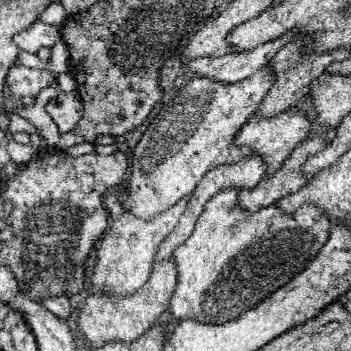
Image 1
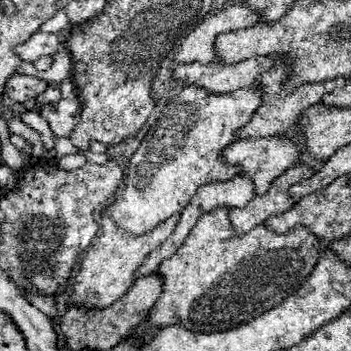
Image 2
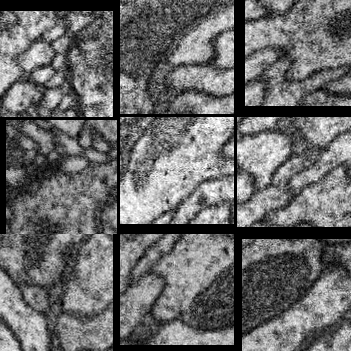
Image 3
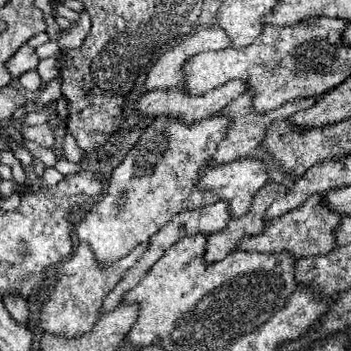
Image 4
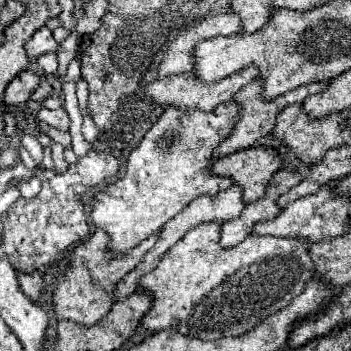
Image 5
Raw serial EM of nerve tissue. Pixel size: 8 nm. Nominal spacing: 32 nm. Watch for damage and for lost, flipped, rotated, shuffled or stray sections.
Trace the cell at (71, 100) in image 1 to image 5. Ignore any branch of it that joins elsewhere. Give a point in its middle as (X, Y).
(59, 119)

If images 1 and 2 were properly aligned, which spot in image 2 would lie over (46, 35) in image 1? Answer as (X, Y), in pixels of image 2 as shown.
(47, 46)

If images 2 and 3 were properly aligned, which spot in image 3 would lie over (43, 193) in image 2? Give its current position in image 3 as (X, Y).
(50, 193)

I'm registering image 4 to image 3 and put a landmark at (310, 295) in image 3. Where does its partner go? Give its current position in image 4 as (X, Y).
(285, 308)

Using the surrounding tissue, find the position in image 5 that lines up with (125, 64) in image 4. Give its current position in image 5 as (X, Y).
(143, 47)

